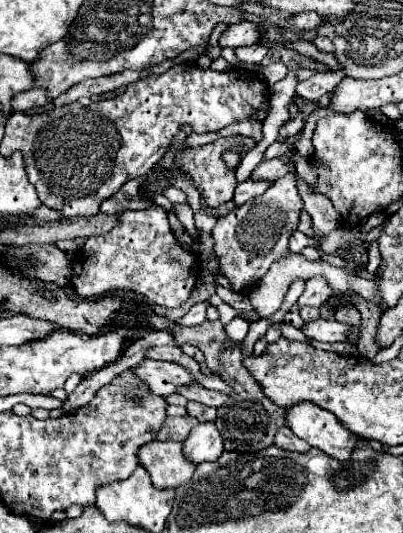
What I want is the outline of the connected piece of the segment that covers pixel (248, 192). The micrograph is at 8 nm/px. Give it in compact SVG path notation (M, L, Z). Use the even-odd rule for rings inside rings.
M243 181L243 183L239 183L239 185L235 187L235 195L233 195L235 207L239 207L239 205L243 205L245 201L249 201L249 199L261 195L269 185L271 185L271 183L267 183L267 181L261 181L261 183L255 183L255 181Z

